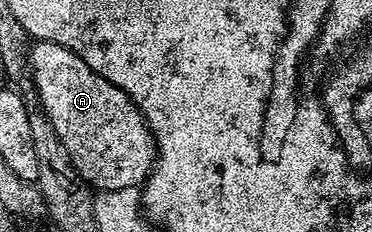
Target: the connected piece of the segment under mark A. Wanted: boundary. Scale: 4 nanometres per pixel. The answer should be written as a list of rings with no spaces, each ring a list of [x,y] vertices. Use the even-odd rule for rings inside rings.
[[[46,40],[36,41],[29,50],[29,66],[37,93],[41,99],[41,110],[47,114],[51,126],[55,126],[55,134],[59,134],[59,142],[67,150],[75,170],[94,190],[123,190],[144,185],[149,173],[153,171],[155,145],[148,124],[135,102],[119,90],[107,78],[95,74],[87,62],[79,54],[67,50],[67,46],[59,46]]]

